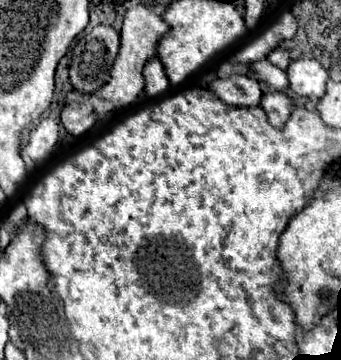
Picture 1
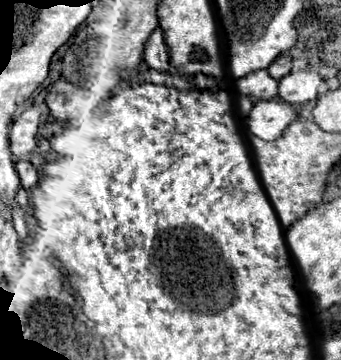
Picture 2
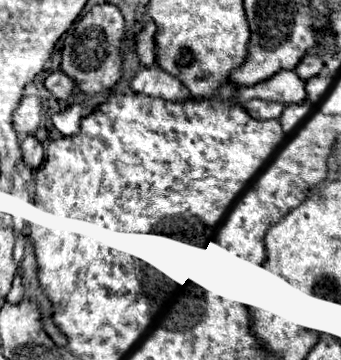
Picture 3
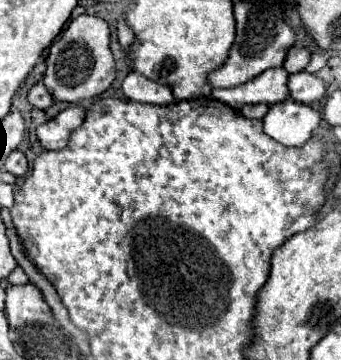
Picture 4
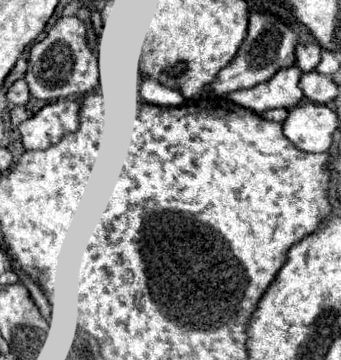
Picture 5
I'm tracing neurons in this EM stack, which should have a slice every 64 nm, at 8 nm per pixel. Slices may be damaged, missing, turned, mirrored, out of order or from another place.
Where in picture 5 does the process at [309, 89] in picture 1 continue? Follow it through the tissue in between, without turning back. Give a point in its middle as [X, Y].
[319, 89]

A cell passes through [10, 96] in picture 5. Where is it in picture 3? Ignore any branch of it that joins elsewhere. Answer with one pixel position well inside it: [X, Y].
[59, 85]

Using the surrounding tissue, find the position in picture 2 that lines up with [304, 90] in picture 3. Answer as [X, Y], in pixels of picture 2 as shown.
[274, 85]

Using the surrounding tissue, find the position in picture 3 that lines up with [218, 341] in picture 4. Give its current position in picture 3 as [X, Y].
[197, 346]

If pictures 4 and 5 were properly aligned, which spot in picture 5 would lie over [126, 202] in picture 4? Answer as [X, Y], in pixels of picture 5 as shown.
[140, 205]

